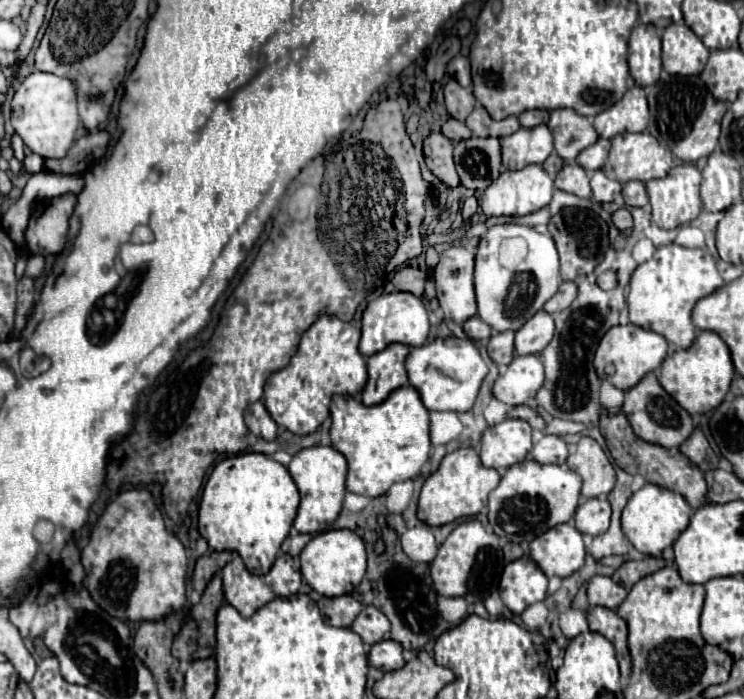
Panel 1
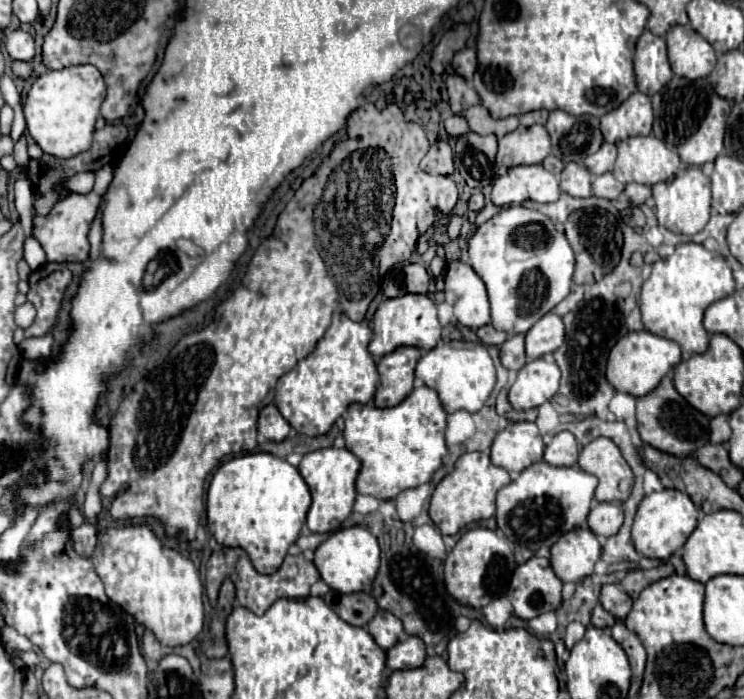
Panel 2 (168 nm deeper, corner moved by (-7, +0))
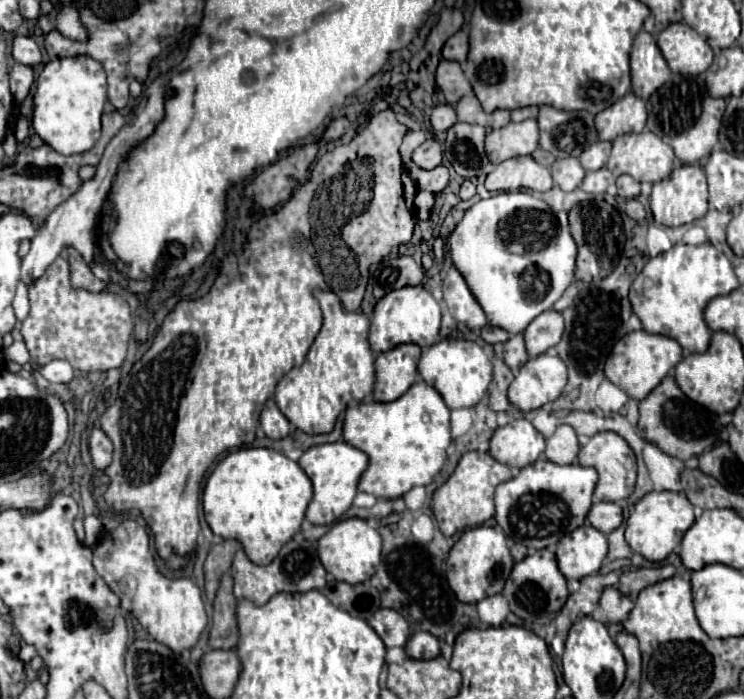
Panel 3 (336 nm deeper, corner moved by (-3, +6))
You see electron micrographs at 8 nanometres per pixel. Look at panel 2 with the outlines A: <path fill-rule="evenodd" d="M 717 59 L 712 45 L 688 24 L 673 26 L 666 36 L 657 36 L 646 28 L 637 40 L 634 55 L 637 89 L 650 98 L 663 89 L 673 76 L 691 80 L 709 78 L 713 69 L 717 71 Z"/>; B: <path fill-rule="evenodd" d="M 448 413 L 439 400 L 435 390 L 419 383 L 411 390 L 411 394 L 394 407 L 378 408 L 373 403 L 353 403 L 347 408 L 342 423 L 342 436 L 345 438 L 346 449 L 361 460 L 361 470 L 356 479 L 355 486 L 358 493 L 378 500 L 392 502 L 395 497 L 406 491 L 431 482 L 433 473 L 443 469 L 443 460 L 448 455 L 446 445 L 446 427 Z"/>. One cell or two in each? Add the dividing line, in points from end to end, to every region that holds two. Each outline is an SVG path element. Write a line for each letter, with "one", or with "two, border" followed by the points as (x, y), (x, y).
A: two, border (664, 36), (667, 59), (674, 75)
B: one

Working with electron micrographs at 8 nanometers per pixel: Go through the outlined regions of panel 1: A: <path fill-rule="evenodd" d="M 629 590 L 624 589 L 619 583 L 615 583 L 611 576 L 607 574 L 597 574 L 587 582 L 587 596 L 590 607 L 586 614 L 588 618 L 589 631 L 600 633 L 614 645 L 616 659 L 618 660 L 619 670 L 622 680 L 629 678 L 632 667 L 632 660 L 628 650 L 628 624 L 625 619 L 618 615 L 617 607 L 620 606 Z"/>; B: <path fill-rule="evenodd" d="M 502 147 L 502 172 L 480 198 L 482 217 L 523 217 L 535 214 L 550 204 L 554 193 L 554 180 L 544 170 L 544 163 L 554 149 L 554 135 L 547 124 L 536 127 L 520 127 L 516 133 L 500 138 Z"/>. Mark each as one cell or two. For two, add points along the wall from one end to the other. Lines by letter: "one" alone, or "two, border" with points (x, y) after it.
A: two, border (590, 606), (601, 605), (616, 610)
B: two, border (540, 164), (533, 163), (518, 169), (502, 170)

